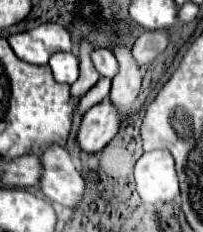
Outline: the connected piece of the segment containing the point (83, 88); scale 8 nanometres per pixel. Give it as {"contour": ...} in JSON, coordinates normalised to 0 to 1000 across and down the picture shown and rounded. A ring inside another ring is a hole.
{"contour":[[[409,177],[399,228],[389,228],[389,254],[399,254],[399,323],[389,323],[389,341],[350,366],[350,418],[360,418],[369,435],[399,427],[399,418],[488,349],[488,315],[468,306],[468,289],[458,289],[458,272],[448,272],[448,246],[438,246],[448,220],[458,220],[458,203],[448,203],[429,177]]]}

